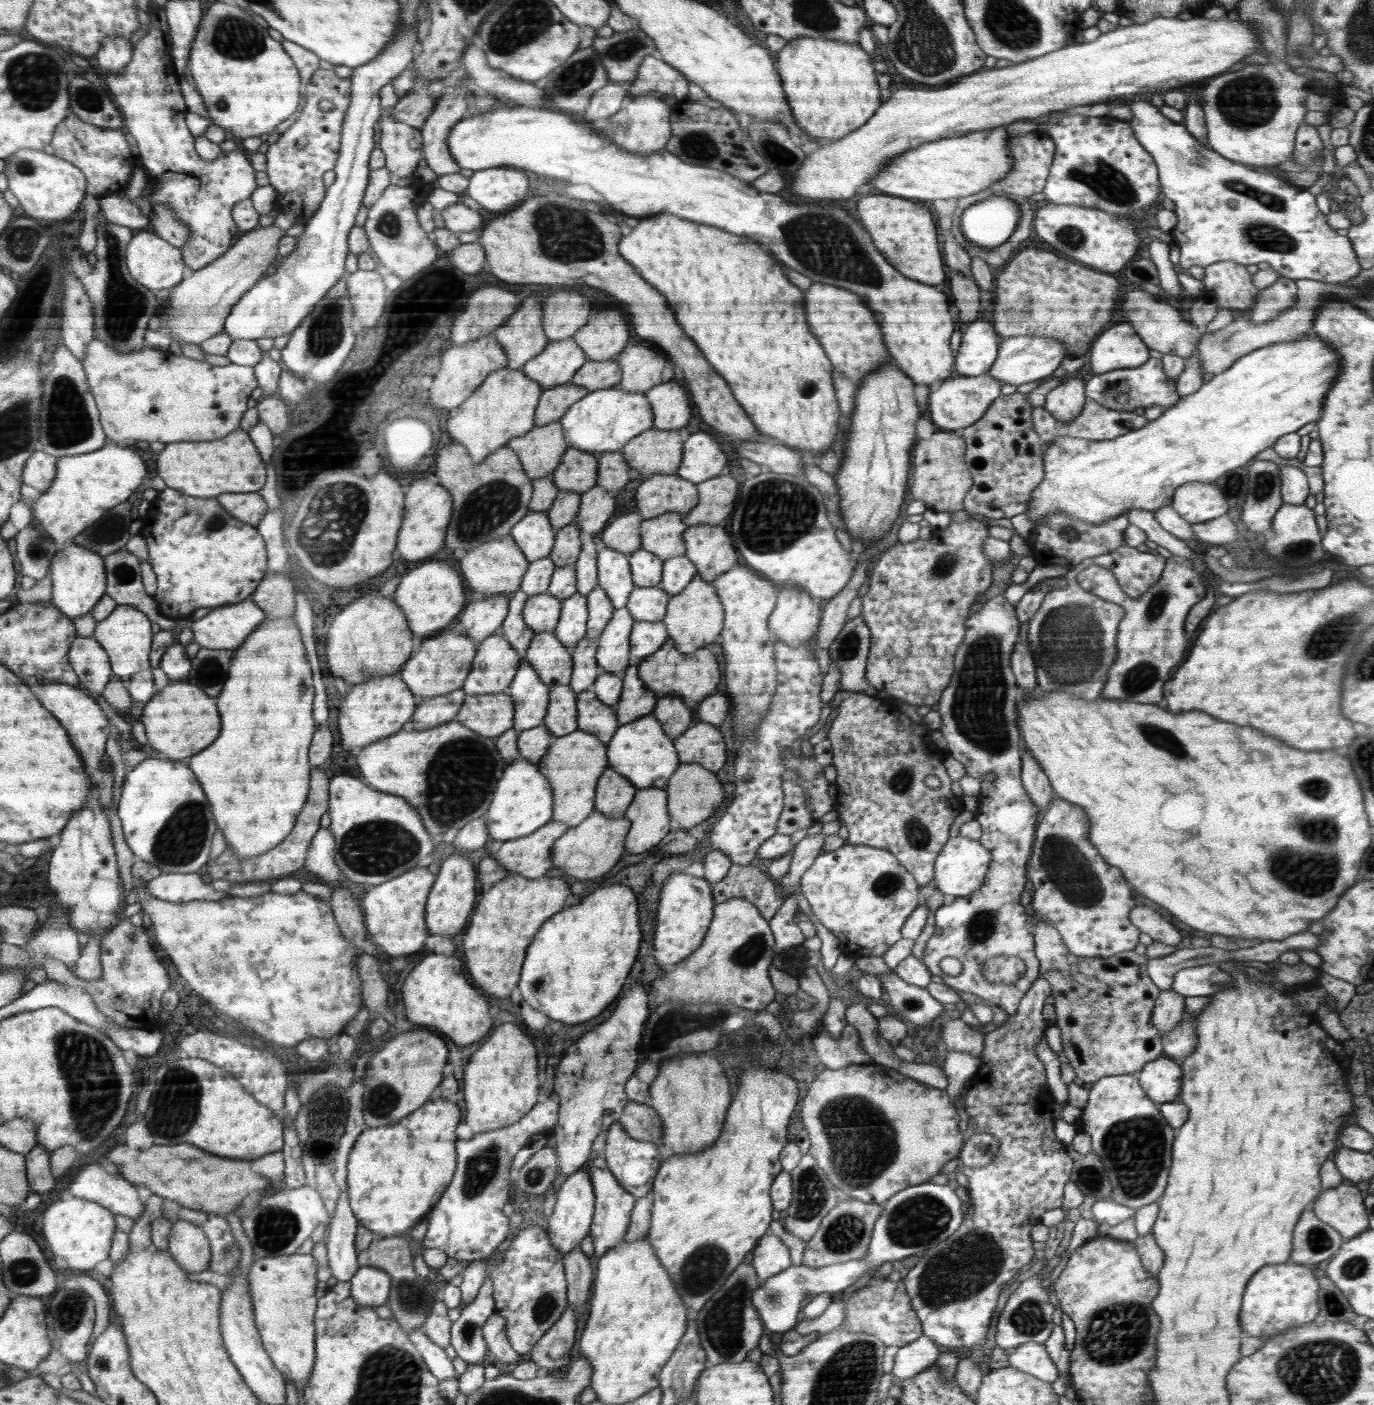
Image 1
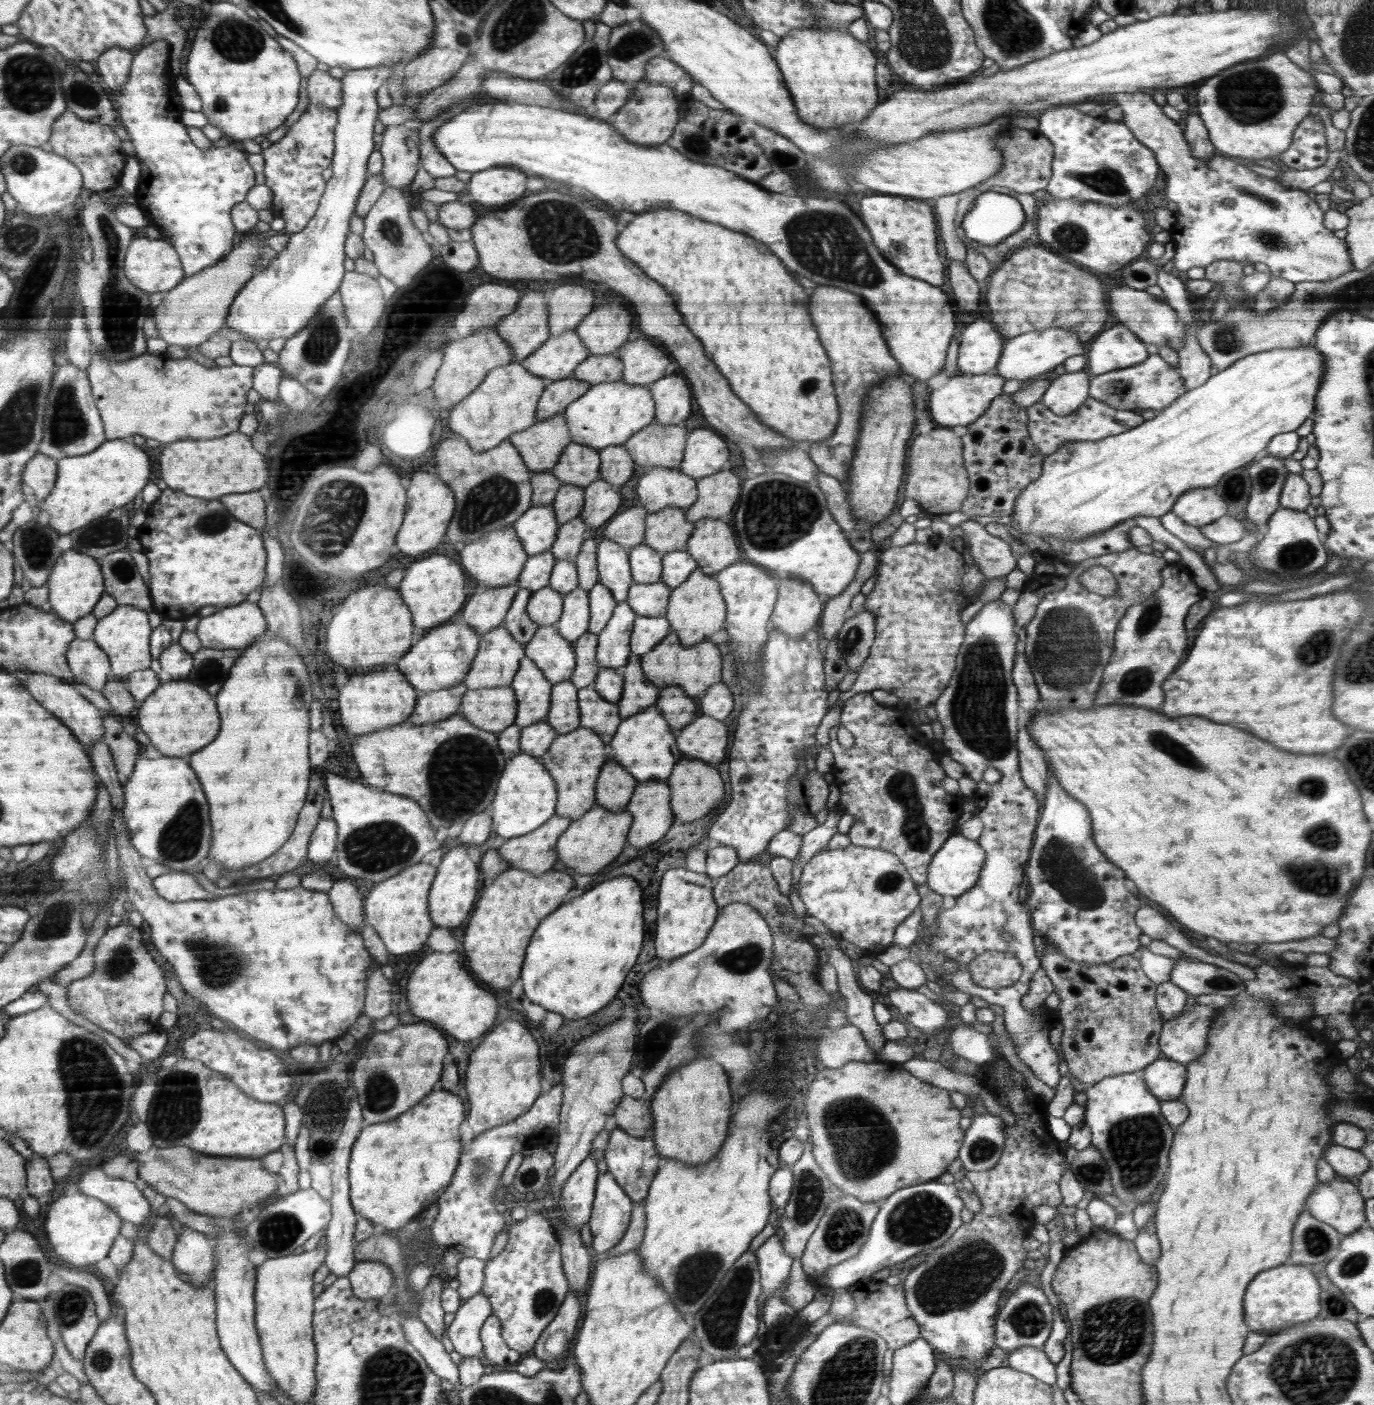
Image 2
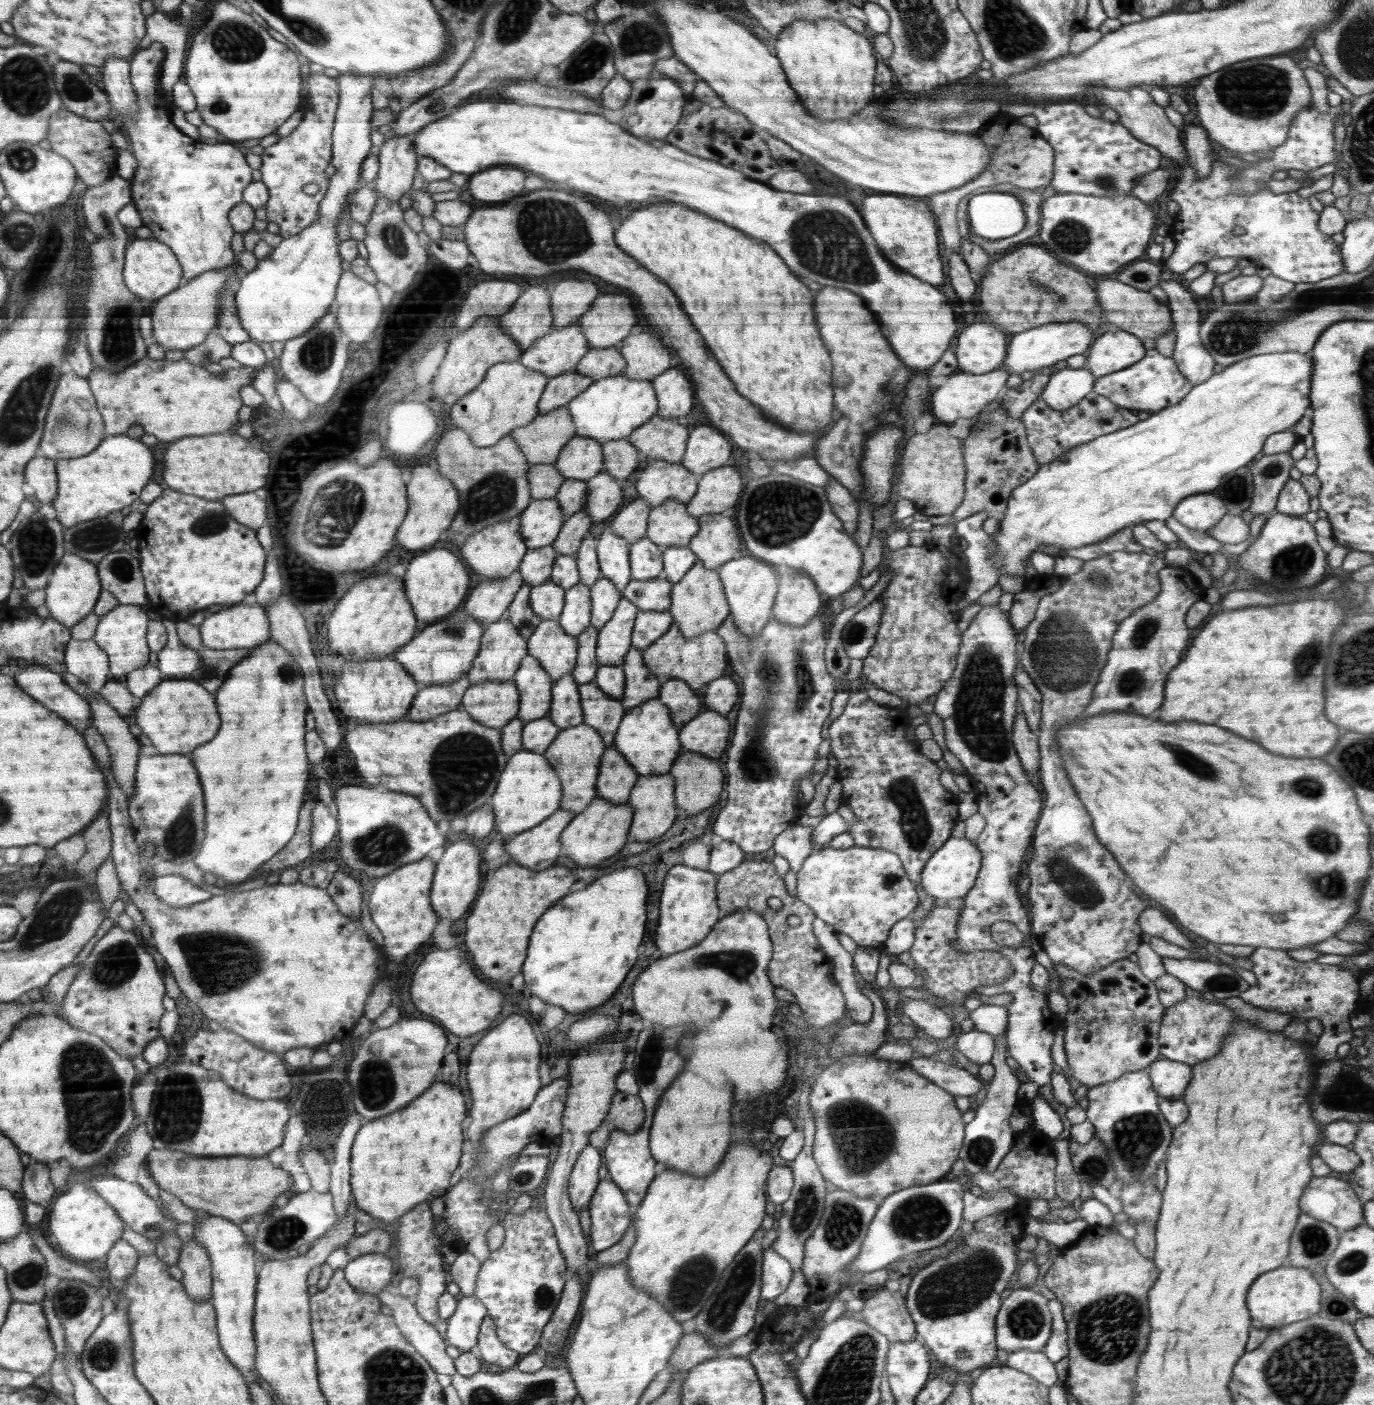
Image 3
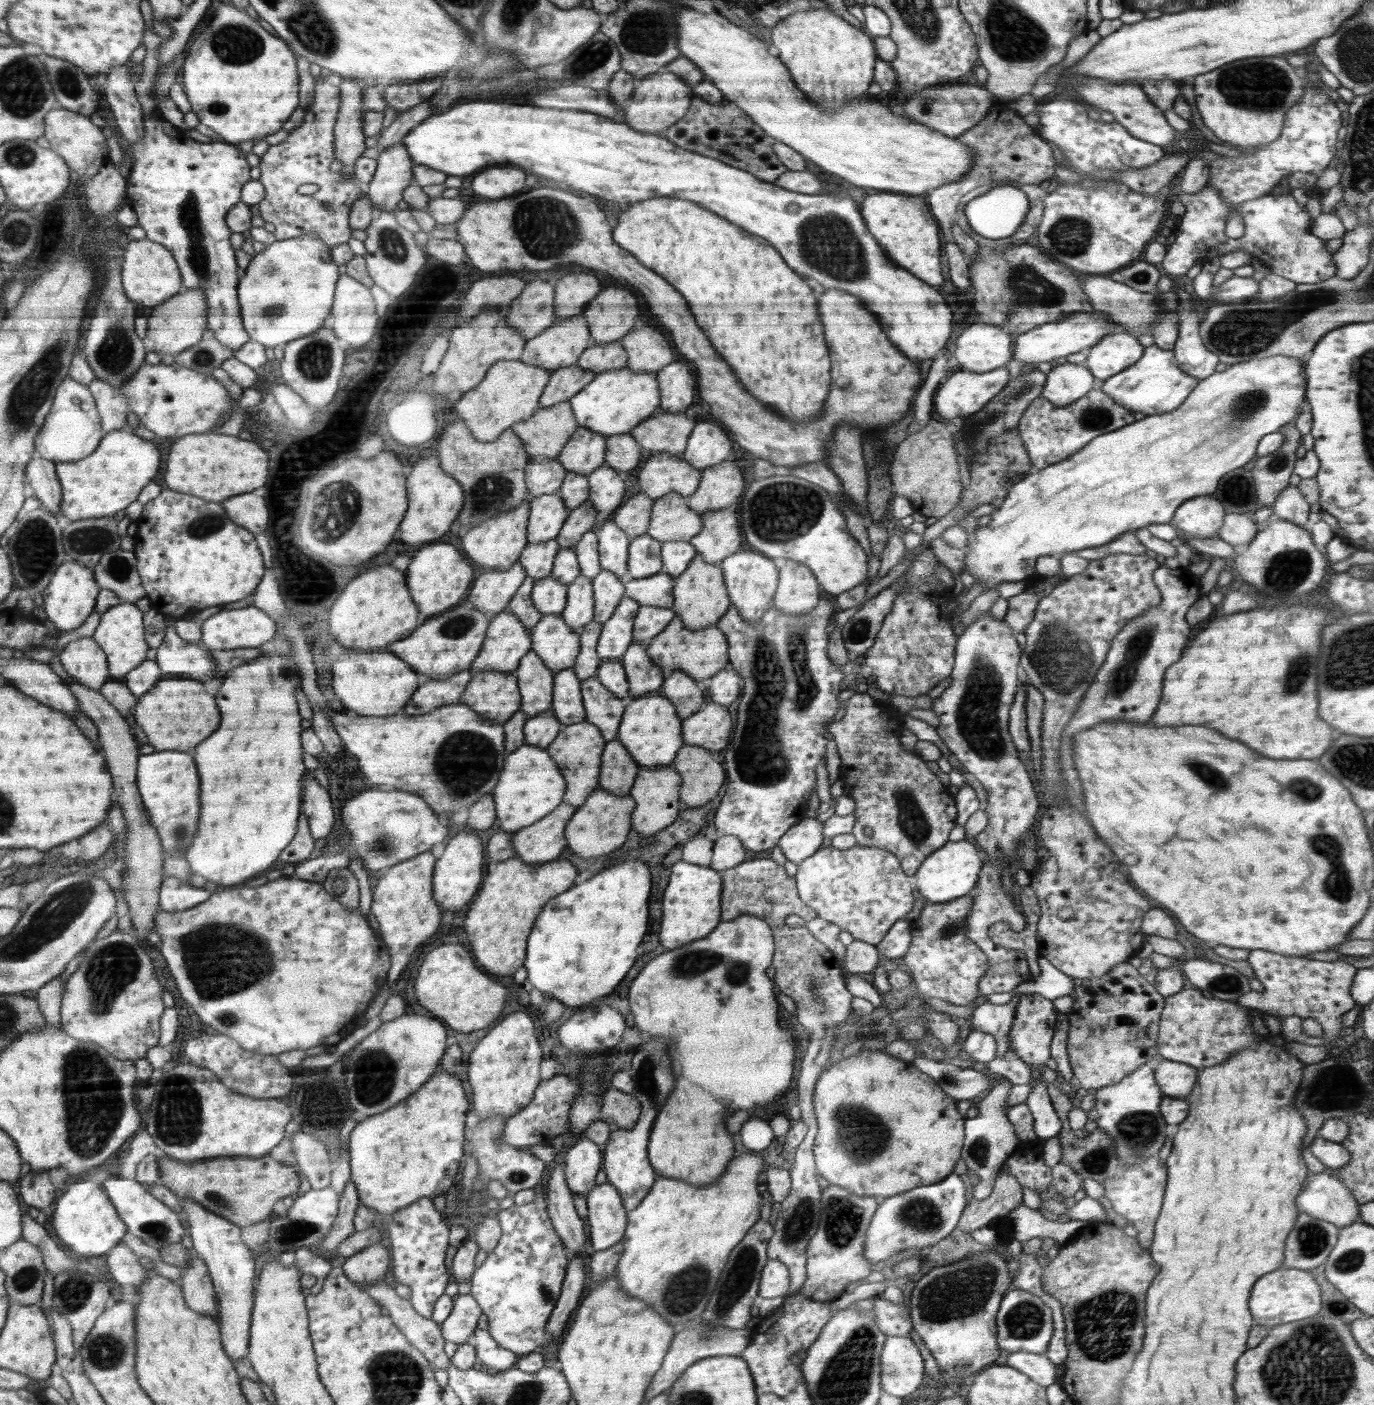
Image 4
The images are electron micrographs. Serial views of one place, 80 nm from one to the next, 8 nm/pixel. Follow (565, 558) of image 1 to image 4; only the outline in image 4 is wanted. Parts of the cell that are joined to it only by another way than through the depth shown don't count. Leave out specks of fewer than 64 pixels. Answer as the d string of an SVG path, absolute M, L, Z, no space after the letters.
M589 499L578 506L578 508L570 510L568 519L555 538L558 542L558 547L560 549L574 550L576 545L580 543L583 535L590 531L594 522L597 522L597 513L595 505Z

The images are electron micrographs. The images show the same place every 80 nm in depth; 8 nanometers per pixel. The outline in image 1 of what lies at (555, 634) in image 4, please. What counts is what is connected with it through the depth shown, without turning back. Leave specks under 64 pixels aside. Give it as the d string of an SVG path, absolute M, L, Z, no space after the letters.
M553 631L536 633L524 658L537 669L540 679L550 688L569 686L573 671L572 651Z

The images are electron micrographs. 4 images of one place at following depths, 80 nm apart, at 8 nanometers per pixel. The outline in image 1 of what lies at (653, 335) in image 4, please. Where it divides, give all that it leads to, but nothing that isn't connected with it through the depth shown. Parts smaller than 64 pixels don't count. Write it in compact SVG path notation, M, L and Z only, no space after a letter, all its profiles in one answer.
M642 344L624 348L612 360L622 368L622 382L618 386L628 392L650 391L660 384L662 370L666 370L666 360L662 358L662 354L659 351L652 352L650 347L646 348Z

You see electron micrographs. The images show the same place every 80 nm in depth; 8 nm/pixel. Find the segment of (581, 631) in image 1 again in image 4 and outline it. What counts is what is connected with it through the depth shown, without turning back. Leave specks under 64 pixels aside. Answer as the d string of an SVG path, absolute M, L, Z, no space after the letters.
M580 574L568 588L567 606L561 615L572 630L580 631L593 621L593 583Z

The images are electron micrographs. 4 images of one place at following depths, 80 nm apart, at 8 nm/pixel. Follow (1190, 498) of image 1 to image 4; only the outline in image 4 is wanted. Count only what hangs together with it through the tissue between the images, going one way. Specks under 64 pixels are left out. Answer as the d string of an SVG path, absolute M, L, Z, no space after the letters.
M1199 496L1180 504L1172 522L1178 530L1192 538L1216 538L1226 515L1218 500Z

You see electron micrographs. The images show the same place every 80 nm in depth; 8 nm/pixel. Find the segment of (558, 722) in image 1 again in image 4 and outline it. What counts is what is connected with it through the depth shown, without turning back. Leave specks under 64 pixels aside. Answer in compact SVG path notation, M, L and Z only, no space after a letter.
M572 668L554 674L554 702L551 709L565 727L585 720L581 680Z

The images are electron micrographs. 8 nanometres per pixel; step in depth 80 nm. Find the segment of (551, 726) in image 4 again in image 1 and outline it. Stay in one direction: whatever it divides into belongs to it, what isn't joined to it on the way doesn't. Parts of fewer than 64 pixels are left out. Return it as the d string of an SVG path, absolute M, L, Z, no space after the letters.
M543 724L519 733L517 749L519 756L538 764L540 759L547 754L550 746L557 739Z

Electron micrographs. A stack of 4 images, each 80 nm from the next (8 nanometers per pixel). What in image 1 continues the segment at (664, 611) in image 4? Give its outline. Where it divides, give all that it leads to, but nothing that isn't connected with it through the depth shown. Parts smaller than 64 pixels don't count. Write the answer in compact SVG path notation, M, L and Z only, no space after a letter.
M636 620L631 634L632 664L640 664L643 659L656 652L668 640L666 625L662 621Z

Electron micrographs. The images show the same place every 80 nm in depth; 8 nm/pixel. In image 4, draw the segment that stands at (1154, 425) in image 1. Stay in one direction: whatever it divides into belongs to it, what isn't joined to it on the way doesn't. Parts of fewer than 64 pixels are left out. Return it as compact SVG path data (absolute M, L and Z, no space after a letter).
M1269 356L1266 358L1256 358L1241 363L1227 365L1226 370L1215 372L1208 375L1205 379L1198 381L1198 384L1192 389L1187 400L1180 404L1179 408L1172 412L1161 413L1160 415L1146 415L1144 420L1138 420L1124 428L1117 429L1115 432L1108 432L1096 439L1088 442L1086 446L1080 448L1078 452L1068 456L1068 459L1052 464L1042 470L1029 473L1024 480L1017 482L1012 488L1009 488L1008 494L1004 499L1003 505L992 512L992 521L986 527L976 528L976 533L968 538L969 543L963 549L966 553L965 566L963 571L970 572L974 576L976 583L982 583L987 586L987 590L993 586L1002 584L1002 582L1018 582L1035 577L1035 564L1037 558L1045 556L1062 556L1066 553L1077 552L1083 548L1090 548L1106 544L1108 541L1116 540L1118 536L1124 535L1124 532L1136 531L1139 528L1147 527L1149 524L1170 523L1173 520L1175 510L1184 501L1194 497L1212 494L1218 486L1218 480L1228 475L1228 472L1236 471L1246 464L1252 463L1257 456L1257 448L1262 437L1269 433L1277 432L1290 421L1297 419L1300 413L1300 407L1305 400L1305 380L1307 374L1305 365L1300 363L1297 358L1291 356Z

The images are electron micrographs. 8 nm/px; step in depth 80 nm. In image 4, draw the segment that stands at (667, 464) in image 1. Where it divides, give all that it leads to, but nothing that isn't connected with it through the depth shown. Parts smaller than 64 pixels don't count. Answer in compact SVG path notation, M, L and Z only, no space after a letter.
M658 410L629 434L646 452L681 456L694 428L694 420L686 414Z

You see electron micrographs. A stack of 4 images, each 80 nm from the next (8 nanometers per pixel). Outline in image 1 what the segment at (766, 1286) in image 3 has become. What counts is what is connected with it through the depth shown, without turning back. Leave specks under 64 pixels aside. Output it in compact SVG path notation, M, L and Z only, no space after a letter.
M766 1232L755 1244L752 1263L760 1282L786 1270L791 1265L788 1247L772 1232Z

